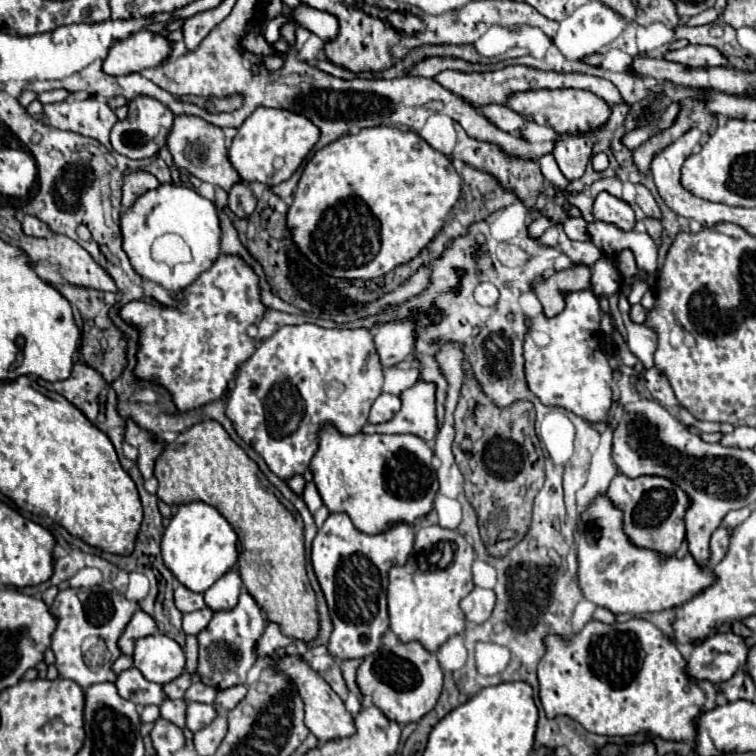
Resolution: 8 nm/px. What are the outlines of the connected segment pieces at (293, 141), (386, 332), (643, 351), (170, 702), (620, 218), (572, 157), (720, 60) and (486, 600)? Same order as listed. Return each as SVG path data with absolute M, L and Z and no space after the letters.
M258 107L242 123L242 127L238 127L236 137L228 147L228 159L242 181L258 181L274 187L292 177L292 173L300 167L308 151L318 141L318 135L320 131L304 115L294 115L282 109Z
M412 321L402 323L382 323L372 329L374 347L382 361L382 369L394 367L396 363L410 357L414 347L414 325Z
M620 295L620 311L622 311L622 317L624 317L626 331L628 331L628 347L644 363L644 367L650 369L650 367L654 367L652 355L656 351L656 333L654 333L654 329L646 327L646 325L632 323L630 317L628 317L628 309L630 309L628 299Z
M166 699L160 705L160 715L172 721L174 725L178 725L180 729L184 729L186 727L186 701L184 699Z
M600 193L594 199L594 209L592 209L594 217L598 221L606 221L606 223L614 223L620 229L628 231L634 229L636 225L636 215L630 209L630 205L626 205L626 201L610 195L610 193Z
M568 135L554 147L554 159L568 181L580 179L584 175L586 163L592 157L592 143L584 135Z
M688 45L678 51L670 51L664 59L686 67L728 67L728 61L712 45Z
M474 587L470 595L466 595L462 601L460 601L460 607L466 615L468 621L472 623L484 623L492 609L494 609L494 603L496 603L496 597L490 589L482 589L482 587Z

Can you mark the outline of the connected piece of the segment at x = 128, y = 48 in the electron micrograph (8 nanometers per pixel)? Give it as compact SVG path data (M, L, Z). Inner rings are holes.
M146 29L132 33L126 41L110 47L102 63L102 71L108 75L130 75L140 73L148 67L158 67L170 53L170 43L158 33Z

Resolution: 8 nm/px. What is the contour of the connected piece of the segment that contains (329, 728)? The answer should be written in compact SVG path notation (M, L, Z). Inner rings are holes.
M286 655L282 659L276 661L276 667L284 673L288 673L294 683L300 689L300 697L304 701L304 709L306 709L306 727L318 737L318 741L334 741L334 739L342 739L342 737L352 737L354 735L354 719L352 715L346 711L342 699L332 691L332 687L318 675L314 673L300 657L296 655Z

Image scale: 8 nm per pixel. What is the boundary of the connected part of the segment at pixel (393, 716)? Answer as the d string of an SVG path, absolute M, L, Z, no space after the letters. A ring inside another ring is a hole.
M398 643L396 647L380 647L376 653L368 655L362 665L356 671L356 685L364 697L370 697L372 703L390 719L396 723L414 723L420 721L426 713L430 713L442 693L442 669L438 665L436 653L426 651L420 643Z

